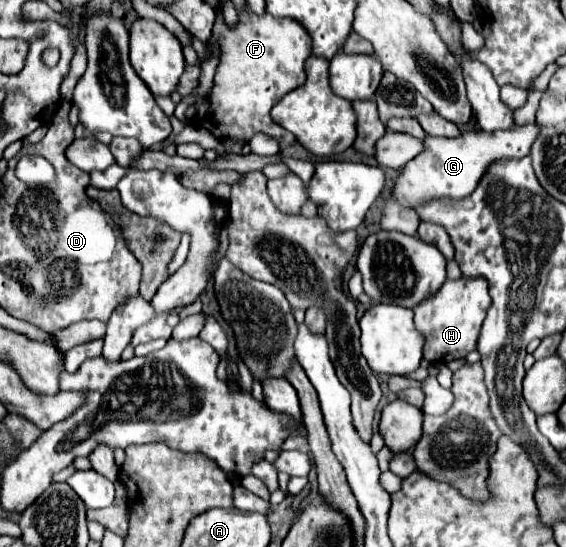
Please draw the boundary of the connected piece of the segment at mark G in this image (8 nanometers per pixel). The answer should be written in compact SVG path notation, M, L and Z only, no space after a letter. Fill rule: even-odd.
M537 122L525 124L525 126L513 126L509 130L495 130L495 132L483 132L483 130L471 130L463 132L457 138L433 138L425 136L423 150L419 156L415 156L403 172L395 178L391 186L391 194L403 208L417 208L421 204L427 204L435 198L463 198L475 190L487 168L495 162L503 160L519 160L523 156L529 156L533 142L539 136L541 126Z

